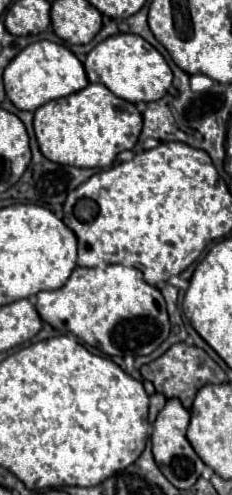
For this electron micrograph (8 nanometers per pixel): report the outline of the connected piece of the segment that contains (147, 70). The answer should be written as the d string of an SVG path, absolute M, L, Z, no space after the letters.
M118 33L98 43L86 55L84 69L86 69L90 83L102 83L114 95L130 103L158 101L166 95L172 83L172 71L166 59L148 41L144 41L140 35L134 35L134 33Z

